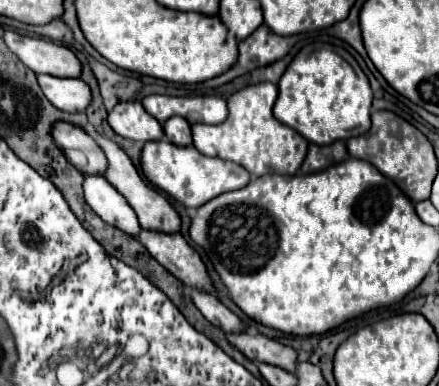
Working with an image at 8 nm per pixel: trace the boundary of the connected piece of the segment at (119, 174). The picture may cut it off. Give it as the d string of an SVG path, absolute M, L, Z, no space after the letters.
M87 127L87 131L93 135L93 139L97 141L97 145L103 149L103 153L105 153L105 157L107 157L105 179L127 199L127 203L129 203L129 205L133 207L133 211L137 213L137 219L139 219L141 227L145 227L145 229L157 229L157 231L169 231L169 233L171 233L171 231L179 231L181 219L179 219L177 211L171 207L171 203L169 203L157 189L153 189L151 185L147 185L145 181L141 181L141 177L139 177L139 173L137 173L133 161L129 159L129 155L127 155L117 143L113 143L111 139L99 135L95 129Z

